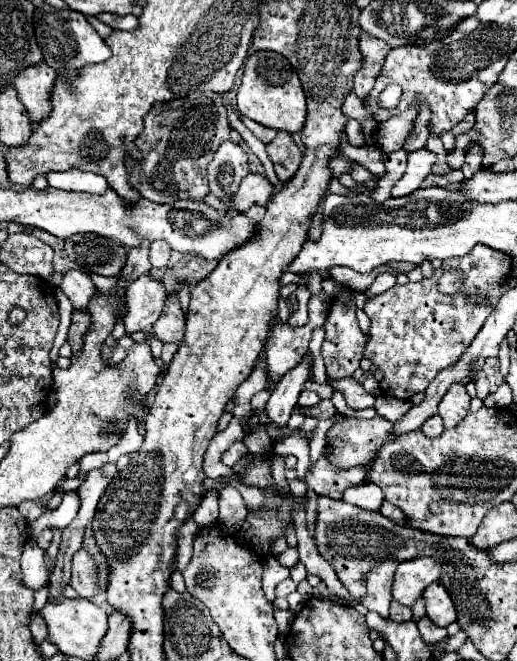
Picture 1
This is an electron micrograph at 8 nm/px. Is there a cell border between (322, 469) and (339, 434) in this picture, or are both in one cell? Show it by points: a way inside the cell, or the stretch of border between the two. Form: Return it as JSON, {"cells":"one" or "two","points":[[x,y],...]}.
{"cells":"two","points":[[327,442],[331,444],[329,460],[332,462],[333,468],[350,470],[358,465],[363,466]]}

